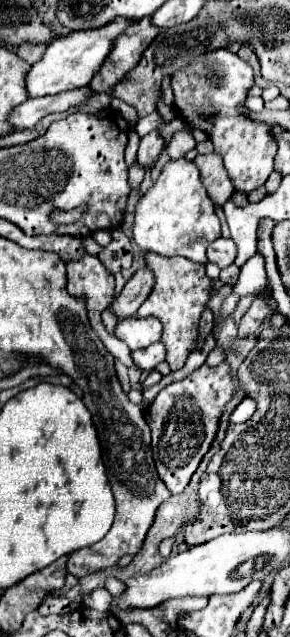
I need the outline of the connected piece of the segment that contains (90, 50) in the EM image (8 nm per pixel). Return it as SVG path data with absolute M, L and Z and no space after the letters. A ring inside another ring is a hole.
M117 19L101 29L69 33L65 37L55 39L51 45L47 45L43 57L37 63L33 63L27 73L27 79L25 79L27 97L31 97L31 99L45 97L45 95L55 95L61 91L71 91L71 89L79 89L79 87L87 85L93 79L95 71L101 67L101 63L107 59L109 49L113 47L113 39L129 25L133 25L133 21Z

